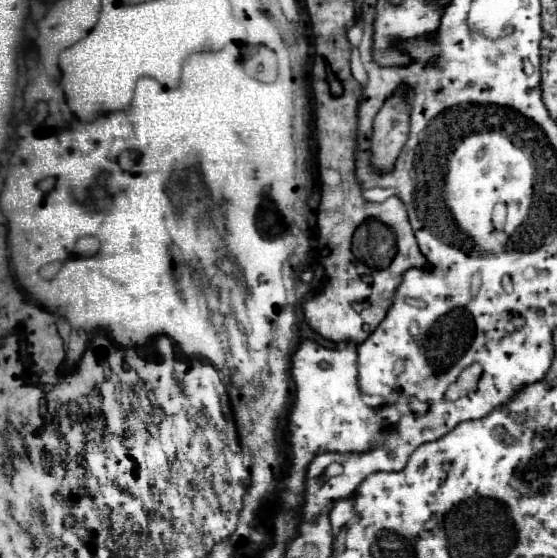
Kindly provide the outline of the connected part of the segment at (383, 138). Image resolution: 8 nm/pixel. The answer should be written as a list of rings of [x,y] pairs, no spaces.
[[[400,85],[382,105],[374,119],[372,137],[372,165],[380,171],[392,169],[398,153],[402,151],[410,129],[410,103],[408,87]]]

